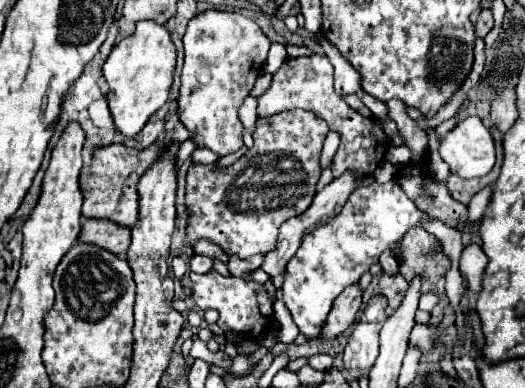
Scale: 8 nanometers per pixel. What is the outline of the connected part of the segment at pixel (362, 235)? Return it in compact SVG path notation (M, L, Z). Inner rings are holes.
M388 181L384 185L372 183L368 187L356 189L346 201L344 209L330 223L306 233L302 247L290 259L286 267L284 285L282 285L282 293L284 293L282 299L294 323L298 325L300 333L306 337L306 341L320 337L322 325L326 323L332 303L344 291L344 287L348 287L350 283L358 283L362 273L366 273L374 263L378 263L380 253L392 247L396 241L400 241L416 225L424 227L430 235L442 241L444 255L452 262L451 268L445 274L445 291L450 304L457 312L455 322L458 328L457 334L465 335L464 316L459 309L460 300L464 294L459 271L460 255L462 255L460 235L440 219L428 217L422 211L418 211L414 201L406 197L402 187L394 181Z

